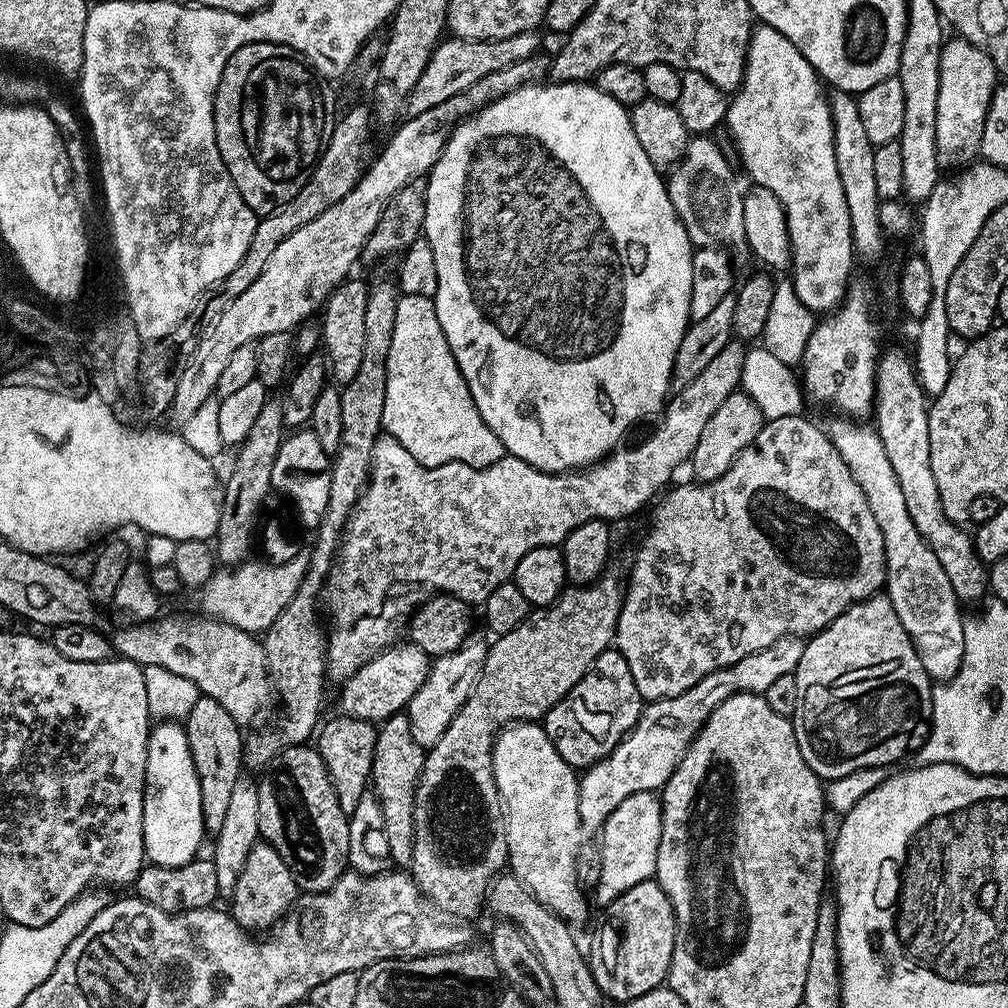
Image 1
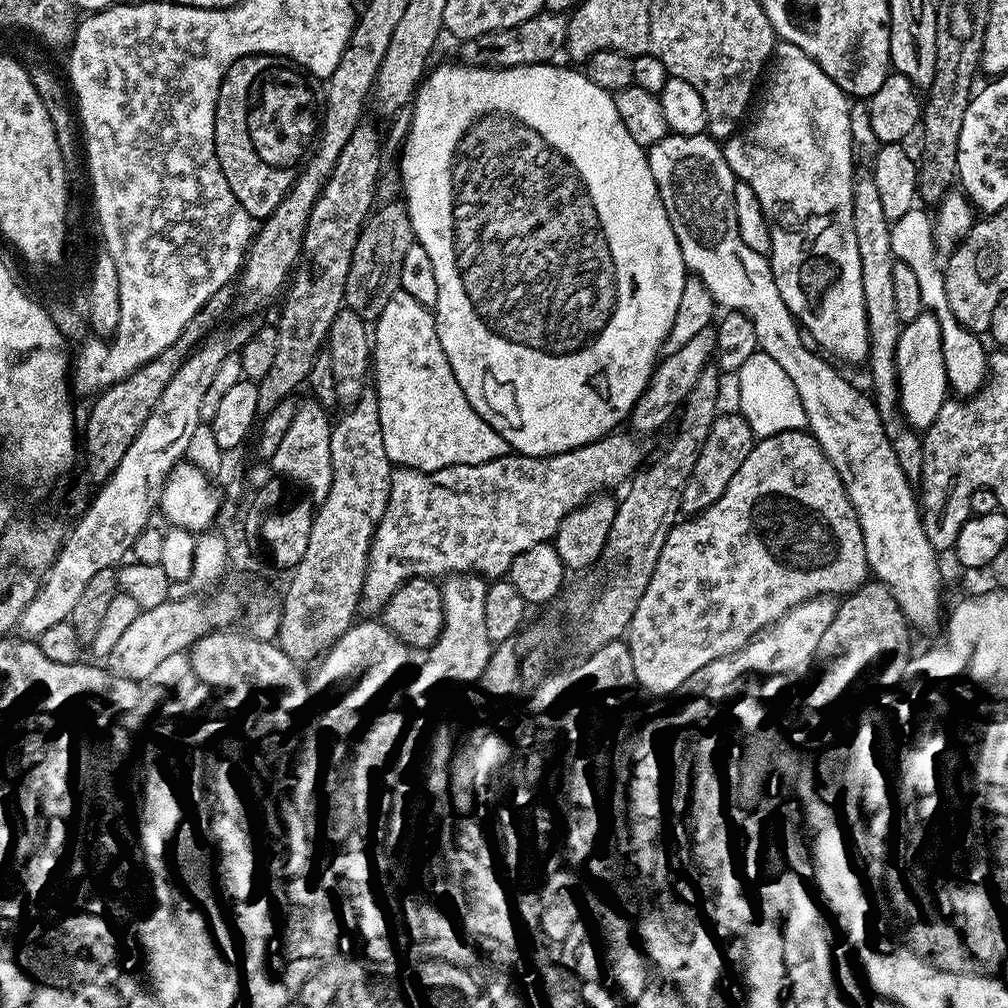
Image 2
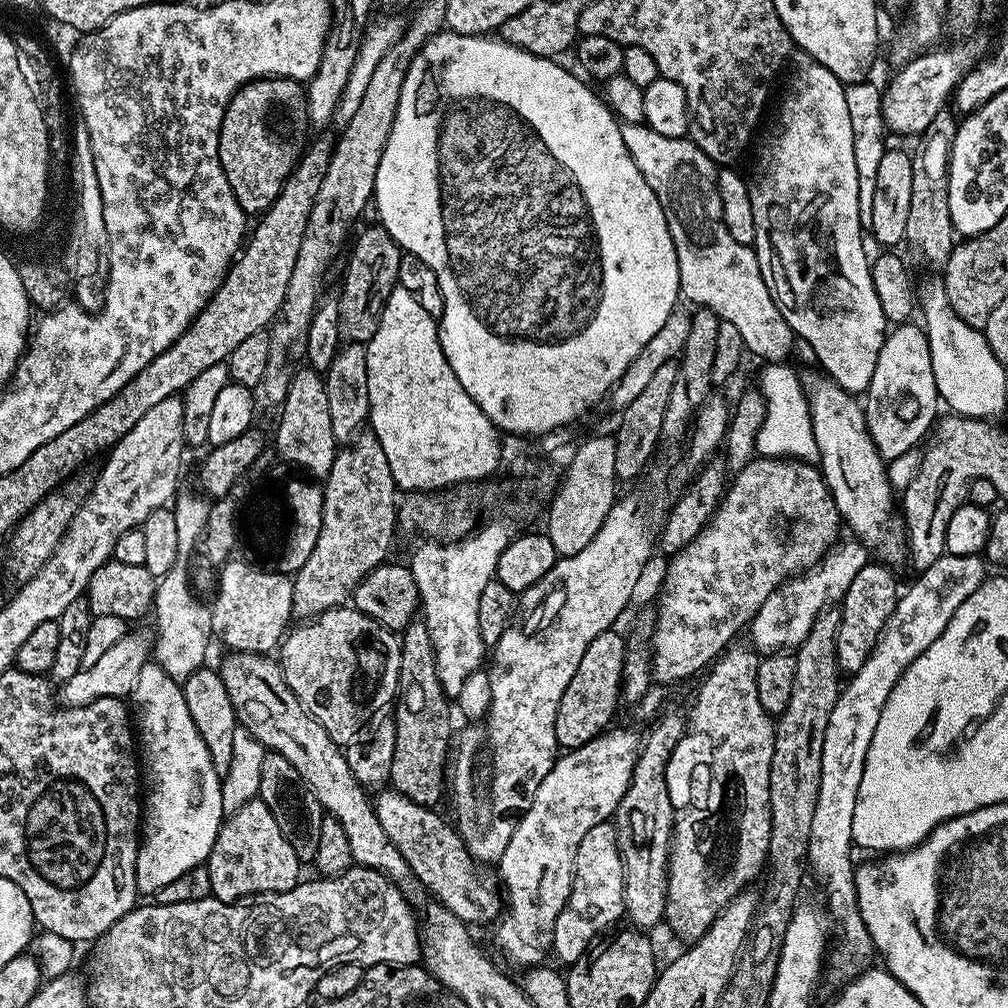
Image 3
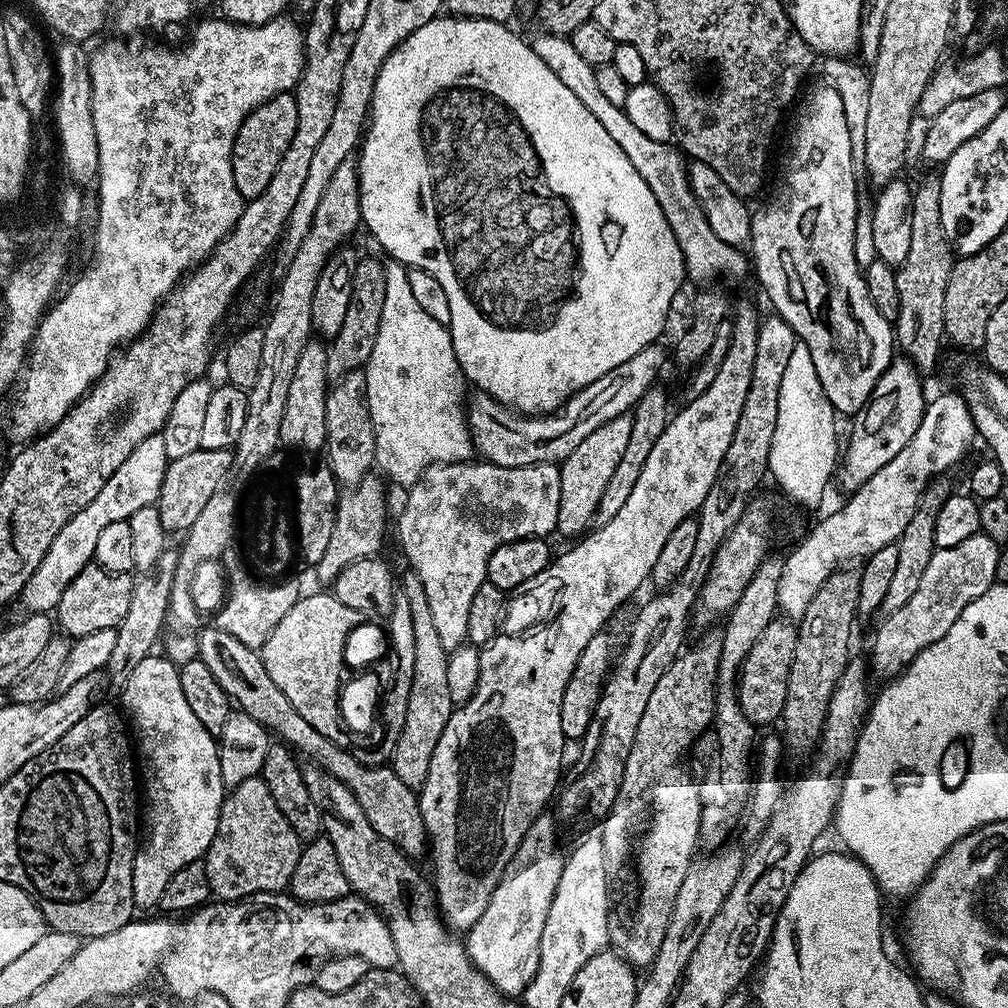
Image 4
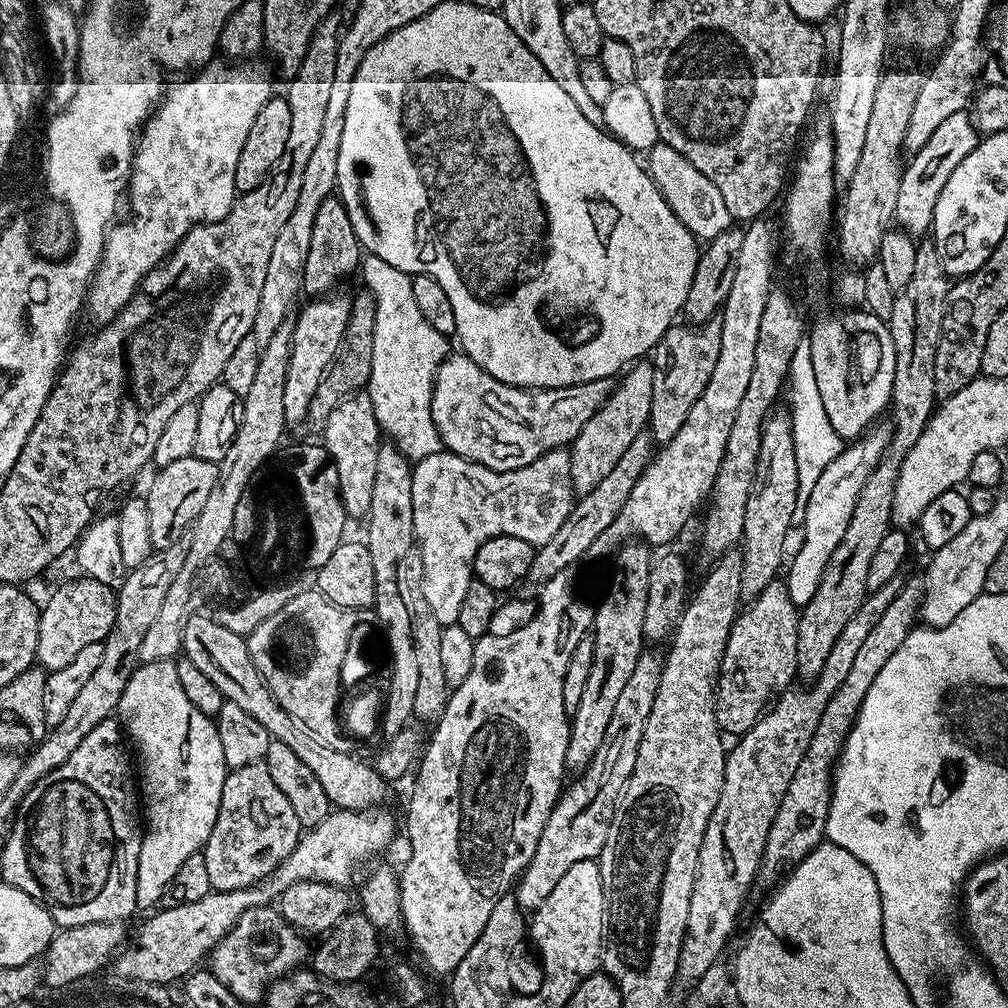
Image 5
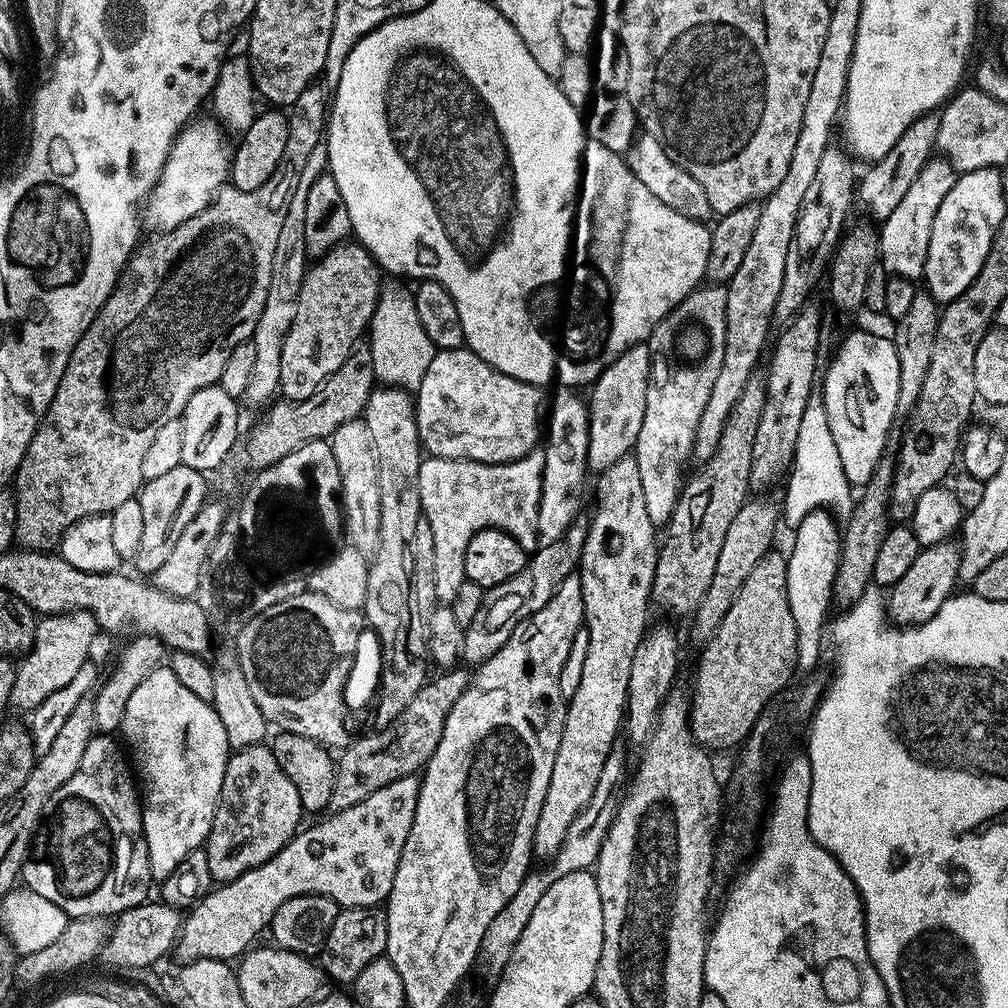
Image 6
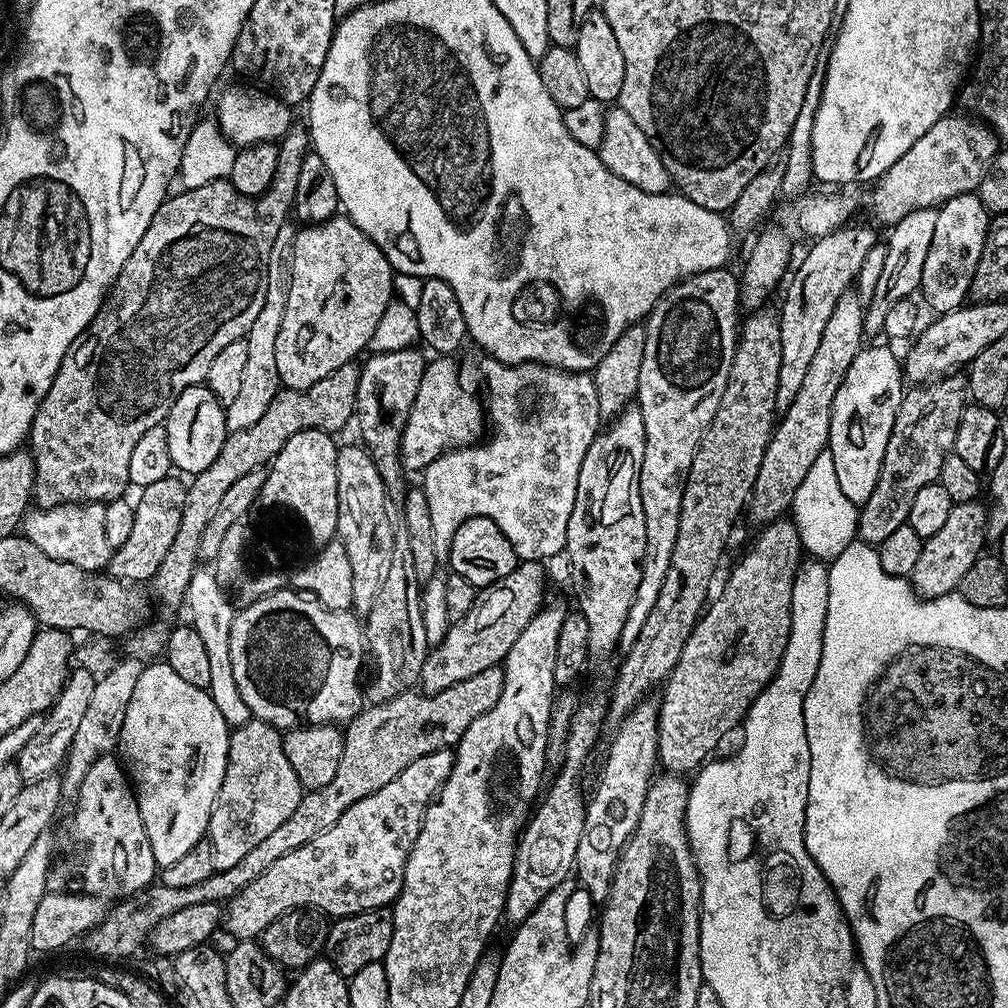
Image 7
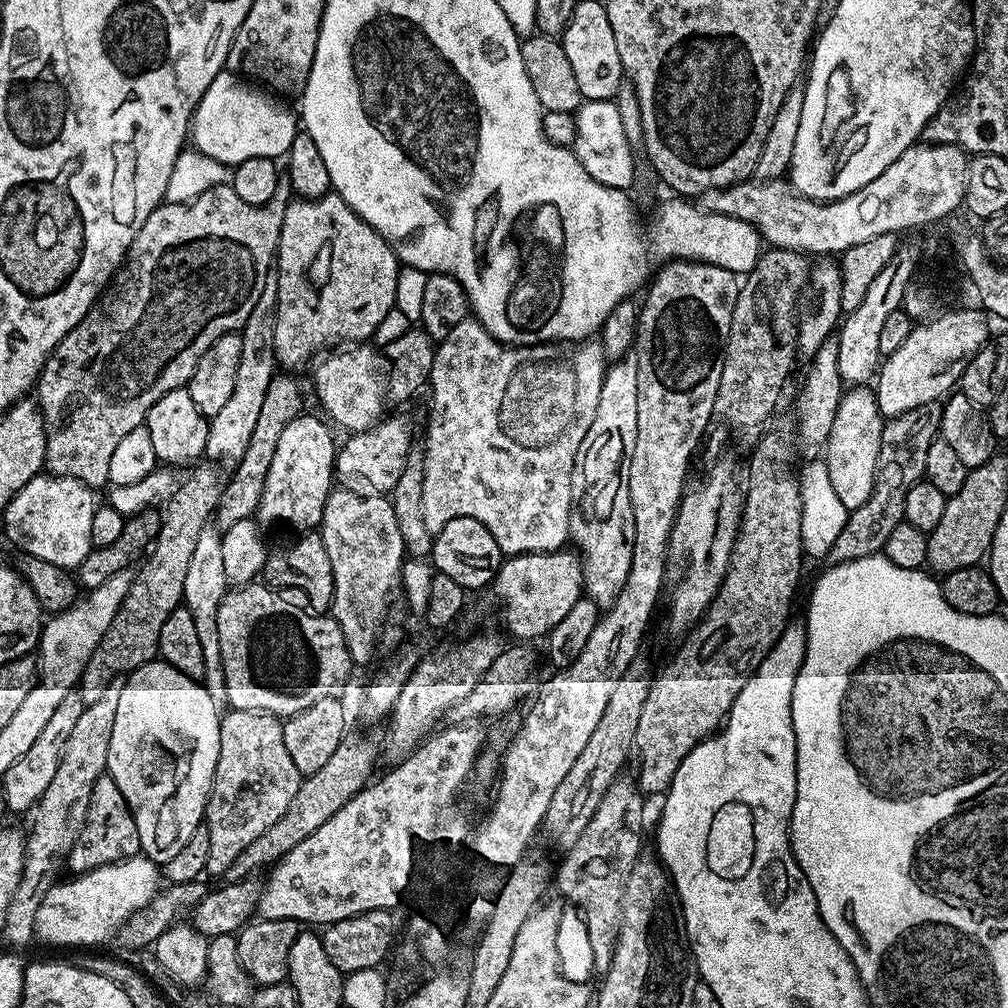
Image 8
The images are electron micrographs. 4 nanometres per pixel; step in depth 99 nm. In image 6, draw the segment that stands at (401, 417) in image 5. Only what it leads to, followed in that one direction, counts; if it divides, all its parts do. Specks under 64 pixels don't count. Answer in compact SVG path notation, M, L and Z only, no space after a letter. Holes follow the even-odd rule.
M400 282L394 283L398 284L385 283L381 287L372 315L370 347L374 358L374 374L381 385L416 390L438 349L430 342L430 334L422 330L422 322L418 322L413 289L403 288Z

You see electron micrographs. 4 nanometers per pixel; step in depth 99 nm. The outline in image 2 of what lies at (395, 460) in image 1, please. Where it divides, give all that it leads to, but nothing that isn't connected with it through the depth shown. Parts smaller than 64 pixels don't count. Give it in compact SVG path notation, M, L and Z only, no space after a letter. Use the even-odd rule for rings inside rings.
M609 434L607 436L603 436L600 440L595 440L594 442L590 442L586 446L582 446L581 448L575 448L574 450L570 450L569 452L563 452L562 454L554 454L553 456L521 456L519 454L509 454L503 456L502 458L498 458L497 460L491 460L490 462L486 462L485 464L455 464L454 466L450 466L449 468L443 468L442 470L434 470L433 472L419 472L418 470L414 470L413 468L402 468L397 467L392 474L392 481L390 482L390 494L388 495L388 505L386 506L386 510L382 514L382 518L376 524L376 532L372 535L372 545L370 546L370 550L368 551L368 565L366 566L366 572L364 574L364 585L360 590L360 600L359 600L359 611L364 614L376 614L383 609L385 602L394 594L394 590L398 590L398 586L403 584L404 581L409 580L410 578L414 578L415 576L427 576L429 578L444 578L449 574L475 574L478 576L483 576L485 578L504 578L507 577L508 571L510 570L510 566L514 562L514 558L518 558L518 554L522 554L522 550L530 550L530 546L538 546L539 544L549 543L555 537L557 530L560 528L560 523L564 521L566 514L573 512L575 508L581 508L584 505L586 500L592 499L593 496L603 493L605 490L612 490L608 488L616 488L625 483L645 463L646 455L644 456L644 452L640 449L640 444L635 435L627 434L628 436L620 436L621 434Z

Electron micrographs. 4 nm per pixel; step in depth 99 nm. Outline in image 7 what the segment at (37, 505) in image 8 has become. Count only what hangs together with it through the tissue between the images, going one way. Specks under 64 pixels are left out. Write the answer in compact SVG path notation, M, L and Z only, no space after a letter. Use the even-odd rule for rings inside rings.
M100 502L59 504L53 508L29 511L24 517L22 535L34 542L43 553L62 562L73 563L86 571L107 569L114 551L110 542L106 542L106 510Z

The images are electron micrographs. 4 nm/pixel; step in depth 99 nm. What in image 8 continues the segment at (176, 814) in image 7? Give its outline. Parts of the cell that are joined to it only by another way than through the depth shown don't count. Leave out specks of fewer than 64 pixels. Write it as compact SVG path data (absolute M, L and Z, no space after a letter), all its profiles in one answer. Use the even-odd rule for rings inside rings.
M163 662L135 668L120 688L106 772L111 776L114 786L122 790L122 798L126 798L130 806L134 826L138 826L141 853L158 866L176 857L182 846L186 846L190 834L194 834L204 820L204 809L208 806L208 796L214 782L214 770L218 766L220 717L218 705L210 698L208 689L201 681L183 676L174 670L174 666Z

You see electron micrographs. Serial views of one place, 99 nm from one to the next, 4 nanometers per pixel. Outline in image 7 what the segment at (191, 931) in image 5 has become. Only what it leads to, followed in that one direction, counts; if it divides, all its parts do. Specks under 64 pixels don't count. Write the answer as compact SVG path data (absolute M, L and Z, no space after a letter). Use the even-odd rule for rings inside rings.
M446 748L426 754L394 782L386 782L382 790L354 802L346 814L330 830L318 834L306 846L290 850L286 858L278 858L266 874L254 878L226 904L226 928L236 940L263 937L266 926L292 908L318 908L332 918L353 916L372 908L387 909L404 885L408 851L424 824L424 812L433 803L452 769L453 753Z

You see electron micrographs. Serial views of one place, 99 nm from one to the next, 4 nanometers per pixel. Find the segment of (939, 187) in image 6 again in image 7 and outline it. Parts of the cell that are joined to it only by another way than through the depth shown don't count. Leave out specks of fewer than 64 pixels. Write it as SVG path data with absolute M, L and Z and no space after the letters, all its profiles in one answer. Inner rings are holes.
M919 208L906 214L896 224L891 225L889 232L892 233L886 237L888 246L886 266L882 266L878 287L874 289L874 298L870 298L870 302L864 309L865 333L883 333L884 319L886 314L890 314L890 309L898 302L909 299L919 289L922 268L925 265L926 254L929 253L930 242L933 241L934 226L937 225L937 221L937 209Z

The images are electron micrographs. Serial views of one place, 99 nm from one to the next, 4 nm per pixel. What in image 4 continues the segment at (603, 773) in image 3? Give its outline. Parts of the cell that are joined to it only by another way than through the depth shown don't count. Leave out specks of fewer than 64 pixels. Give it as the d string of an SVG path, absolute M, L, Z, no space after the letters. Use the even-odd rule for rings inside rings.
M541 814L526 830L514 858L506 866L490 902L486 902L486 910L482 910L482 918L474 922L474 926L466 933L466 951L472 965L509 998L519 997L532 984L540 965L540 947L542 946L542 928L546 926L546 916L550 914L550 904L554 902L554 892L558 890L558 880L562 878L562 870L566 856L556 849L556 824Z

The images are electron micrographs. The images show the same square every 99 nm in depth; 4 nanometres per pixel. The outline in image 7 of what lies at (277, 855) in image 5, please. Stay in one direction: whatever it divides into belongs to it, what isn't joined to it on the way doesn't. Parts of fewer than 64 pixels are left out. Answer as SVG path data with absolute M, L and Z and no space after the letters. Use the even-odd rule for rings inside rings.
M255 718L245 719L239 726L233 727L228 738L226 774L222 778L222 786L218 790L218 798L212 807L210 822L208 823L208 831L206 833L206 838L214 850L214 866L216 867L216 871L225 872L230 866L237 864L244 855L250 854L250 850L254 850L254 846L258 846L258 842L264 841L274 830L278 830L278 826L282 826L282 822L286 822L286 818L290 818L290 814L294 814L294 810L298 807L301 795L302 789L298 782L298 774L294 774L294 768L290 766L290 762L284 753L284 737L281 729L276 728L273 724L266 723L264 720L257 720Z

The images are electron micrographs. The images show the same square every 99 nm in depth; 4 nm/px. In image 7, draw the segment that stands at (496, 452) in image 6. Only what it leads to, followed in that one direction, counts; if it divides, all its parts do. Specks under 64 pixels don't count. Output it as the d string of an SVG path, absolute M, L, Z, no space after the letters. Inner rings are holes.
M441 356L434 359L425 365L422 385L418 388L418 395L400 440L401 465L410 472L422 472L446 451L475 445L483 437L483 428L486 428L483 403L462 385L455 359Z

